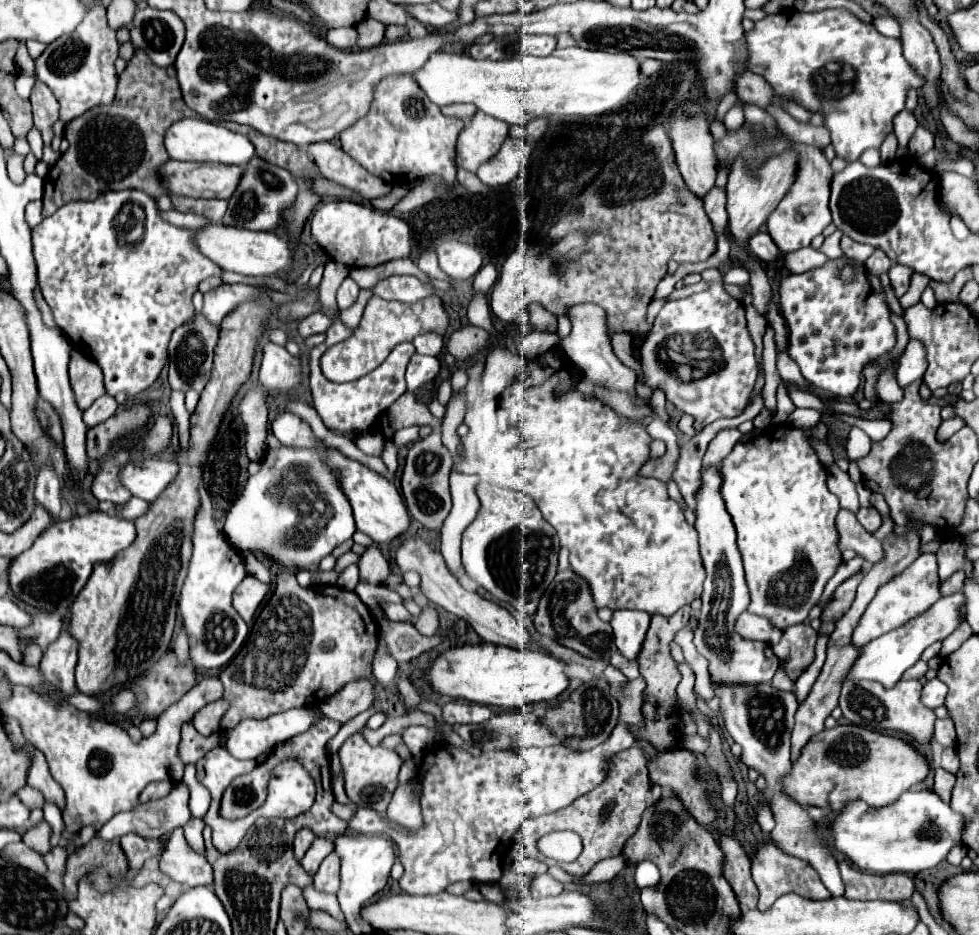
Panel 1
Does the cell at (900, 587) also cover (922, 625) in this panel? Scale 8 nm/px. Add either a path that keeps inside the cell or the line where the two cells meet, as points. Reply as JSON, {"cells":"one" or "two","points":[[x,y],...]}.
{"cells":"two","points":[[859,649],[871,640],[883,636],[883,634],[895,630],[895,628],[900,628],[911,618],[916,618],[919,614],[923,614],[932,602]]}

